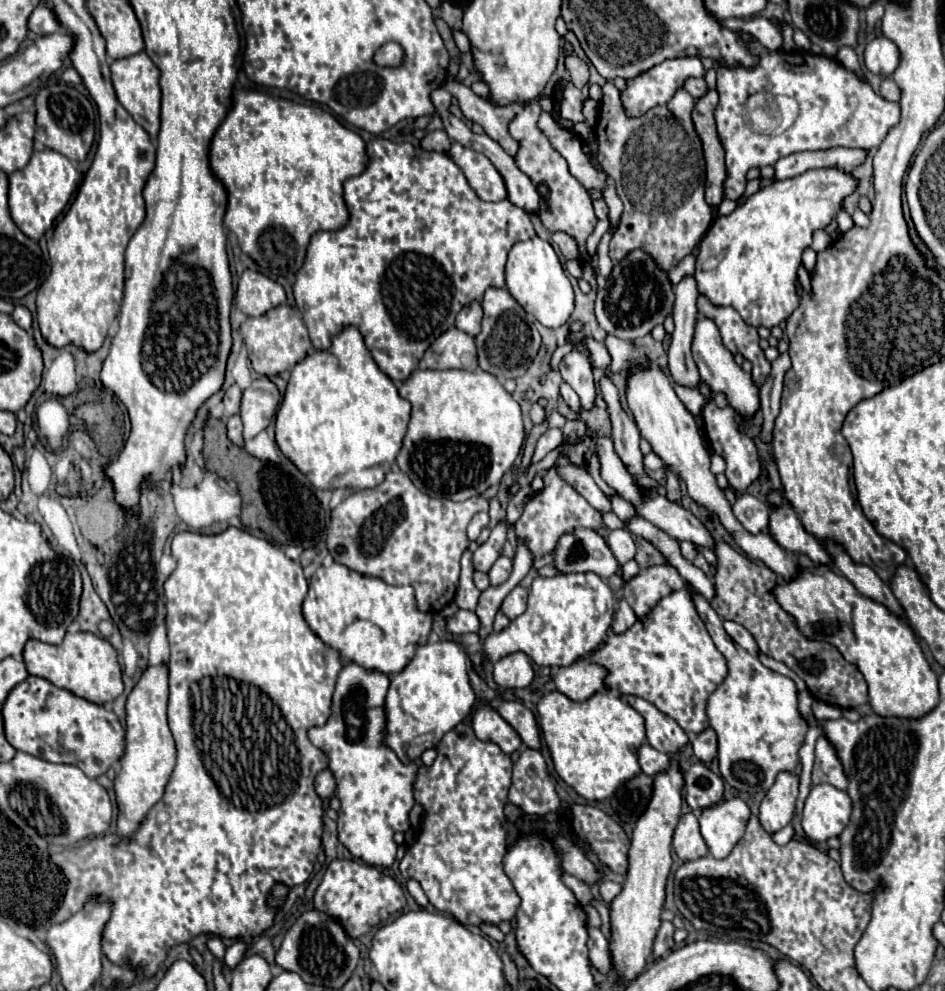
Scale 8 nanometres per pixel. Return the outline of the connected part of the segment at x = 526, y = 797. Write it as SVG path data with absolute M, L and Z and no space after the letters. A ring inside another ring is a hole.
M522 750L518 762L514 764L508 800L526 814L546 816L550 812L558 812L560 798L550 782L546 762L538 750Z

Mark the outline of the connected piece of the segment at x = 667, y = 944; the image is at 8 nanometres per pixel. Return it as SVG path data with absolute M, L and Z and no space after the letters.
M662 922L654 940L654 958L660 958L660 954L666 954L674 946L672 934L674 934L672 922Z

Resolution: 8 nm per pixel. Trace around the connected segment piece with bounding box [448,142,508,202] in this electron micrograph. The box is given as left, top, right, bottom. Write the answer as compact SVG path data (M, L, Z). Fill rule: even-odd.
M451 144L450 152L452 160L462 168L468 184L474 188L474 192L486 200L486 202L500 202L508 196L504 178L494 168L494 164L480 152L472 148L464 148L460 144Z

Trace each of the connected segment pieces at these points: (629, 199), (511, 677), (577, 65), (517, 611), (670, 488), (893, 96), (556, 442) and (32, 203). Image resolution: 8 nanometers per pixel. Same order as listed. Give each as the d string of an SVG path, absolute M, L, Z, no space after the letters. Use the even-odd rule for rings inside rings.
M608 81L602 90L600 118L594 126L598 138L596 160L616 182L616 194L624 204L622 222L610 240L610 256L620 262L630 252L642 250L668 272L678 260L696 250L712 224L712 208L704 202L706 164L702 142L692 124L696 100L680 88L664 106L670 122L660 126L660 112L648 112L646 118L628 118L620 102L620 90L612 82Z
M522 652L508 654L494 664L494 682L502 688L528 688L534 680L530 658Z
M566 56L566 70L570 72L572 84L576 88L582 88L588 84L588 64L584 60L580 60L578 56Z
M518 585L504 598L500 610L502 610L510 620L514 620L516 616L520 616L520 614L526 610L526 600L528 600L528 592L526 592L522 586Z
M666 468L668 472L668 482L666 482L666 498L670 502L680 504L680 480L676 476L676 472L672 472L672 468Z
M884 78L882 86L880 86L880 94L890 100L890 102L898 102L900 100L900 88L896 86L896 82L892 78Z
M550 428L548 432L544 432L544 434L540 436L540 440L538 440L538 444L536 444L536 452L534 452L532 462L540 462L550 450L558 448L562 442L564 442L562 430L560 430L560 428Z
M46 148L40 152L34 152L30 162L26 164L26 168L16 170L8 176L10 188L8 188L8 206L10 206L10 214L12 220L16 222L16 226L32 240L40 240L42 234L52 228L56 216L64 210L64 206L68 204L68 200L72 198L72 194L78 190L80 184L80 174L76 172L74 164Z

